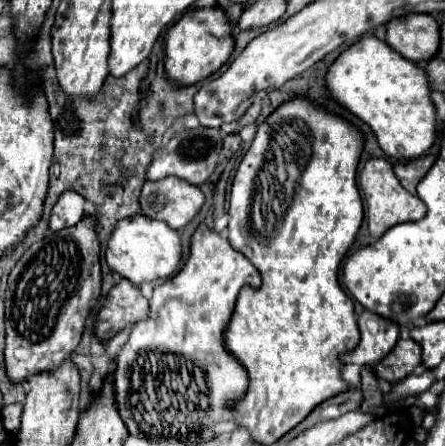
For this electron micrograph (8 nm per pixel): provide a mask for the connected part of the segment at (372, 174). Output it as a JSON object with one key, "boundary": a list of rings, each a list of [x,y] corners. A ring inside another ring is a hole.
{"boundary":[[[369,159],[359,175],[359,183],[367,201],[367,221],[369,221],[369,235],[379,239],[387,229],[391,229],[393,225],[399,223],[407,223],[407,221],[419,221],[425,213],[427,207],[425,203],[417,197],[407,193],[399,179],[393,173],[393,167],[387,159]]]}

